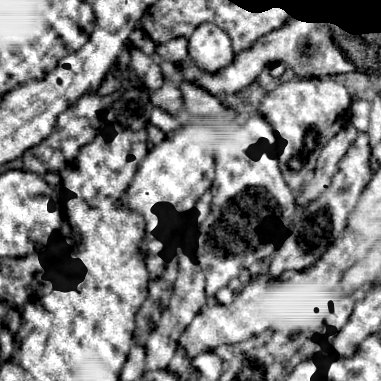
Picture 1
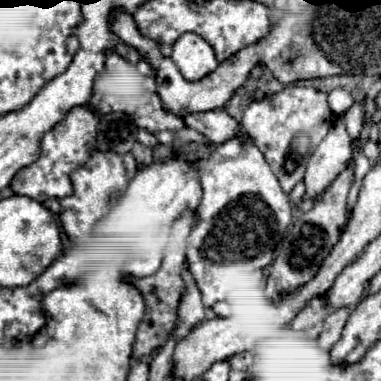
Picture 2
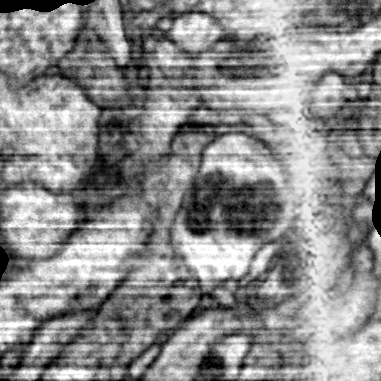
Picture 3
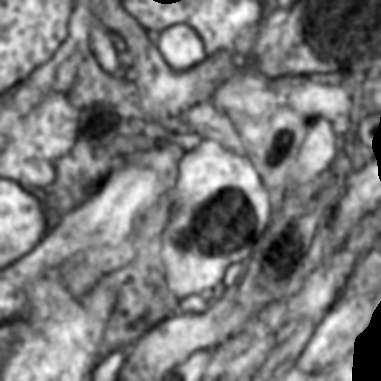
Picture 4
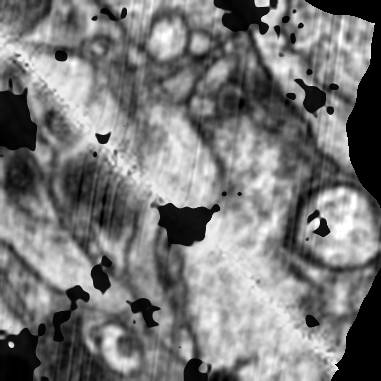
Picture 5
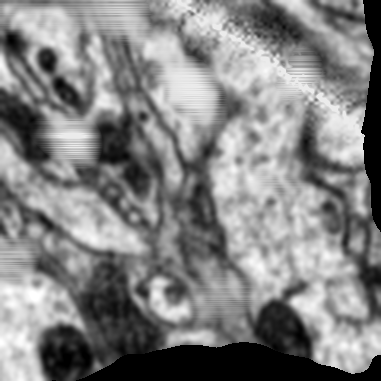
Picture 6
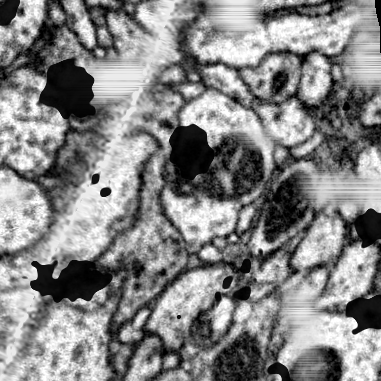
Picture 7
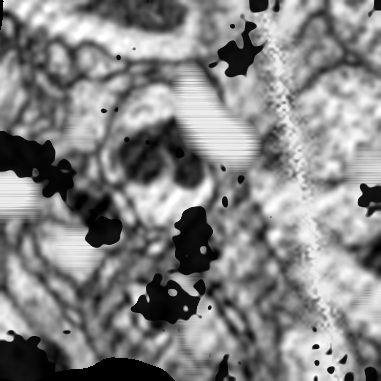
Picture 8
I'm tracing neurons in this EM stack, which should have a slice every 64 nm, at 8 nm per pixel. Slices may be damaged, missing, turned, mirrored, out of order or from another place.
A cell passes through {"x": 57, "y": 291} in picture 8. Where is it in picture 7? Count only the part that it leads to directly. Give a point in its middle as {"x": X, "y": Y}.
{"x": 317, "y": 281}

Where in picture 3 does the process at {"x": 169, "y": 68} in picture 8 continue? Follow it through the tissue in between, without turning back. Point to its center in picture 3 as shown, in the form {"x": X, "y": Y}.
{"x": 205, "y": 117}

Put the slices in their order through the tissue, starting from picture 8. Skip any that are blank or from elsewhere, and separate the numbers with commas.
8, 3, 7, 4, 2, 1, 5, 6

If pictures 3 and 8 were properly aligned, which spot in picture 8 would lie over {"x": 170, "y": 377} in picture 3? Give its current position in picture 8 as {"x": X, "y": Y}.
{"x": 204, "y": 330}

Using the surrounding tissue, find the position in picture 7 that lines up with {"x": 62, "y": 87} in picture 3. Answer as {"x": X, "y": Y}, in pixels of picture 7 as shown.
{"x": 29, "y": 75}

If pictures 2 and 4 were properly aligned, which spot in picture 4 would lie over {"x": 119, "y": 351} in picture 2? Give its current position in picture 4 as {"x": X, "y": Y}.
{"x": 92, "y": 339}

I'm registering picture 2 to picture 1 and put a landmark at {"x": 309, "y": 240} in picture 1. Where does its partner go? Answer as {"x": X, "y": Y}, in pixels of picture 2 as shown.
{"x": 305, "y": 245}

